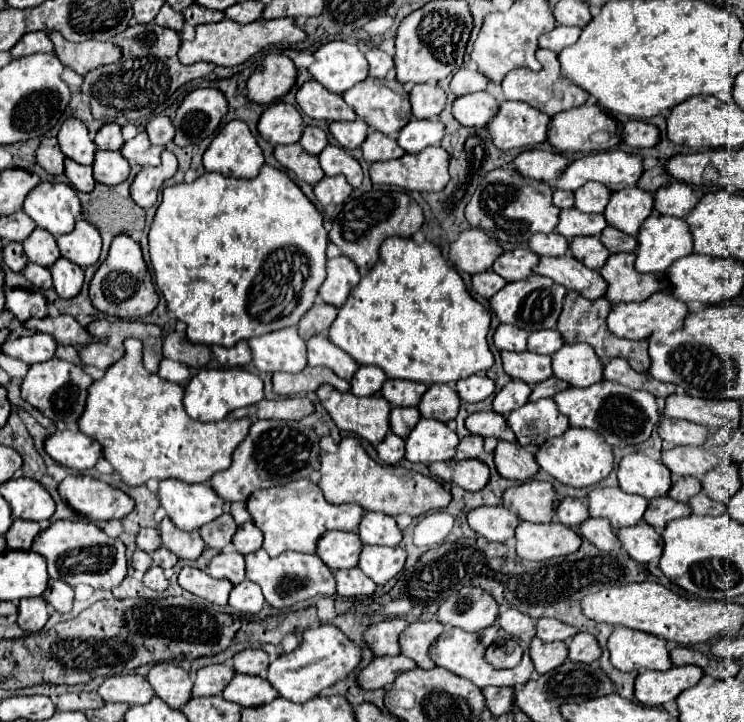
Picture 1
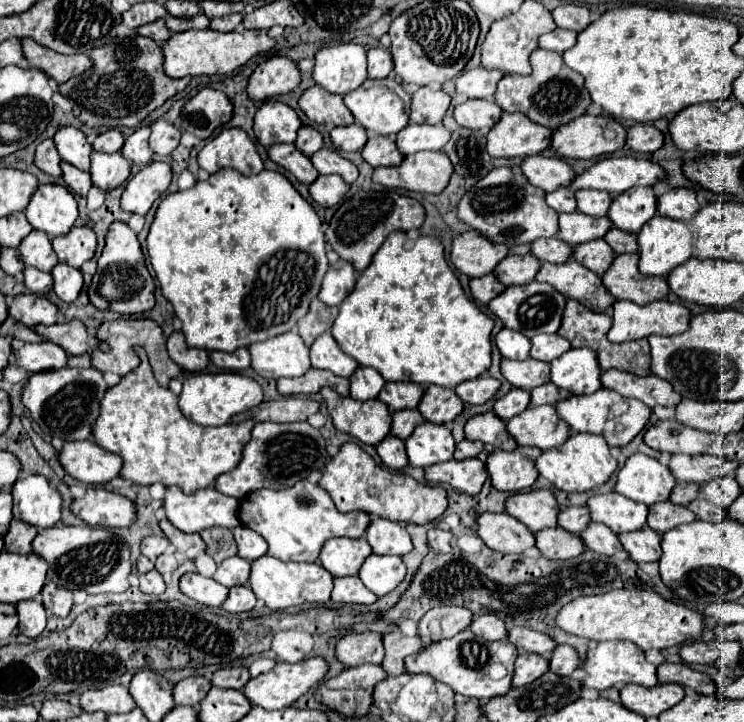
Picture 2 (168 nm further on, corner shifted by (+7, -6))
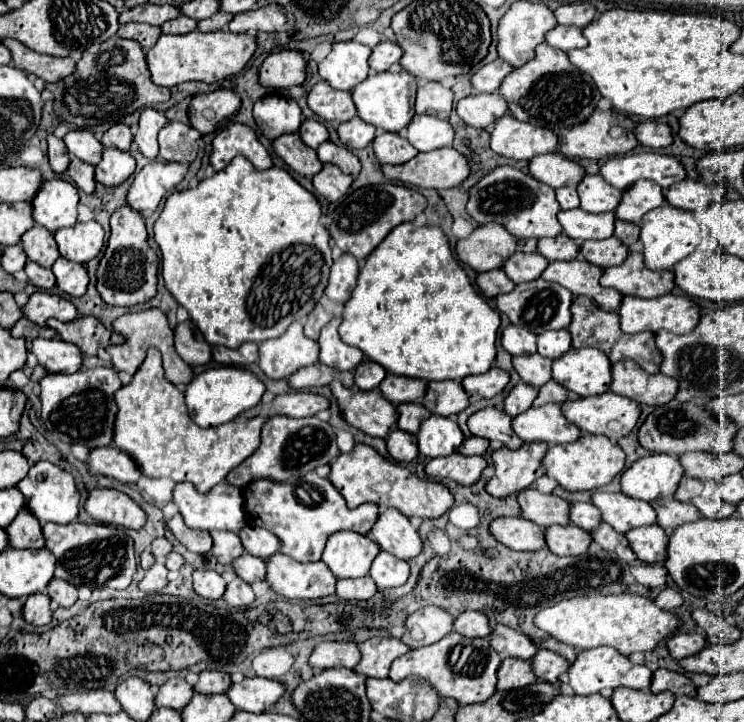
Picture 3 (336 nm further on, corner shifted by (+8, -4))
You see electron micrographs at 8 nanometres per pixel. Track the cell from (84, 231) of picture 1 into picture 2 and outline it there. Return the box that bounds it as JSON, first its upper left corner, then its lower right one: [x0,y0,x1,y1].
[53,227,97,269]

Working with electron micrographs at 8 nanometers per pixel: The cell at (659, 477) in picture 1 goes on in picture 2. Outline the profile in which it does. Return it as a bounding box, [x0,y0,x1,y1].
[615,453,677,505]

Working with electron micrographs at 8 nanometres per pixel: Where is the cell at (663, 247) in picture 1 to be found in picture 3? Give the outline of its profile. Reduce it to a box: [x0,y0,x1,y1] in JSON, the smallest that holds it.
[640,205,700,271]

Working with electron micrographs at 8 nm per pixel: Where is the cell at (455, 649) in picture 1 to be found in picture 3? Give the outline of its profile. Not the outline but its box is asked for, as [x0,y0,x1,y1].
[388,631,502,705]

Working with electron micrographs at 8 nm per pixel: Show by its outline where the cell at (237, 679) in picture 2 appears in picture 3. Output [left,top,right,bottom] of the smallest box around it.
[194,671,232,695]

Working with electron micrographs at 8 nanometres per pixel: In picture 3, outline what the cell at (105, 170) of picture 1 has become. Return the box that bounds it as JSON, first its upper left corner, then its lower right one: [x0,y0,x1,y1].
[96,149,136,185]

